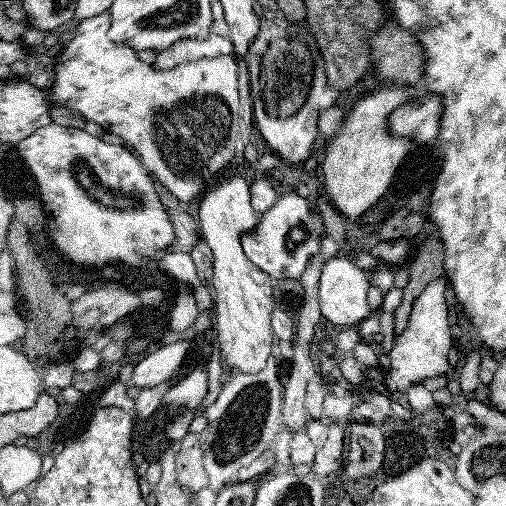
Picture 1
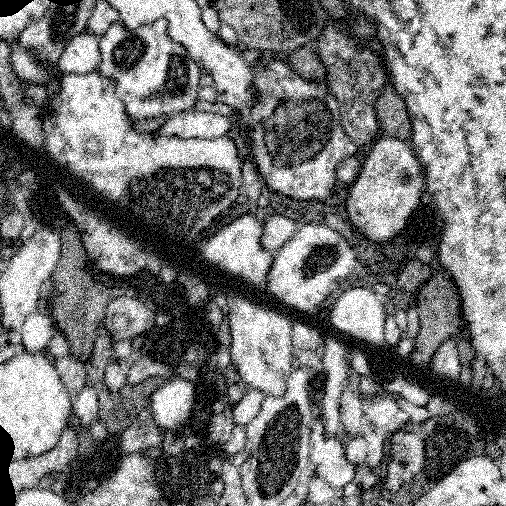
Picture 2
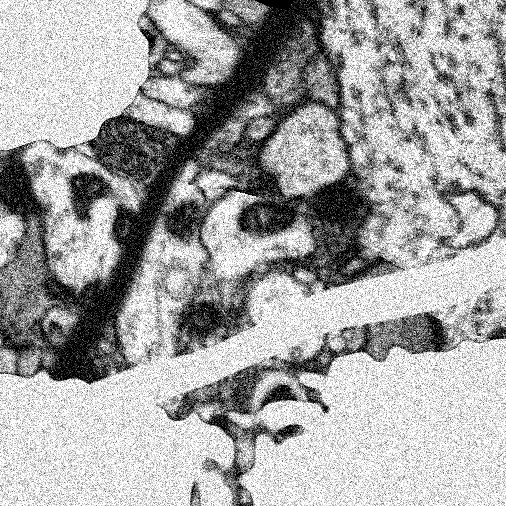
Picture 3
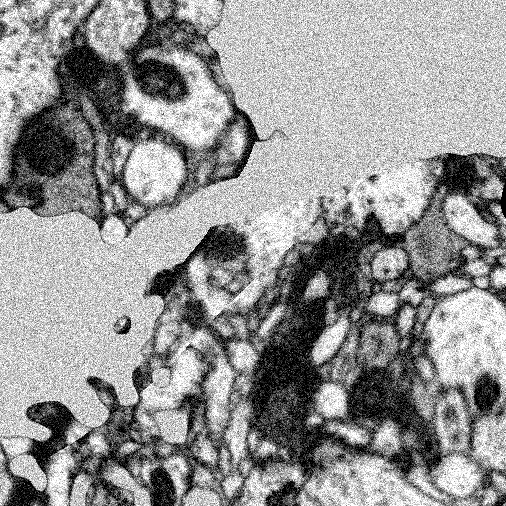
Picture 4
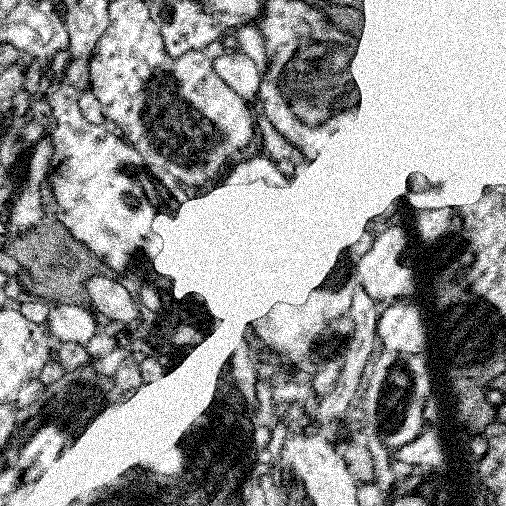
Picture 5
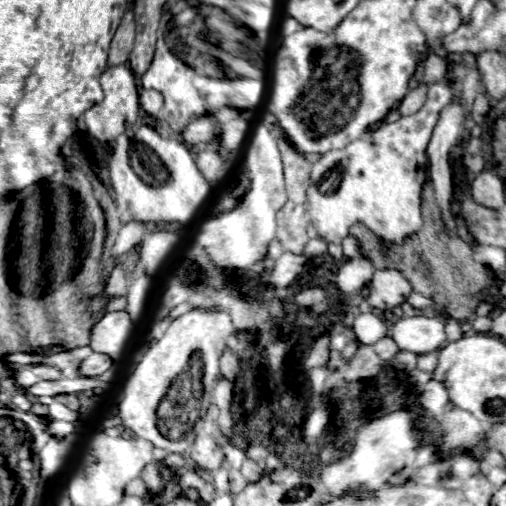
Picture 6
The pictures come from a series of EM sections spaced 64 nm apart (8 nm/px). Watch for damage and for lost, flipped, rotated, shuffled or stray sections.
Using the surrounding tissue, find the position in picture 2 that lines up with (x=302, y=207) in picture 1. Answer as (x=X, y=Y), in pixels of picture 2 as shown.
(x=320, y=238)

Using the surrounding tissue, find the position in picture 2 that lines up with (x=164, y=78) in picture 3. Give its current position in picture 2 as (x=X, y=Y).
(x=197, y=110)

